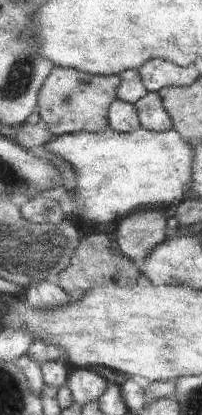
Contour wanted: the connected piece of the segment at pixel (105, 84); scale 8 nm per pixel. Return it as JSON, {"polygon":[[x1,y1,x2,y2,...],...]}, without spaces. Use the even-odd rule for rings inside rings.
{"polygon":[[56,65,42,88,39,112,42,121,49,125,54,135,64,136,78,132,105,132,111,127,110,112,119,98,123,77,86,73,76,68]]}

